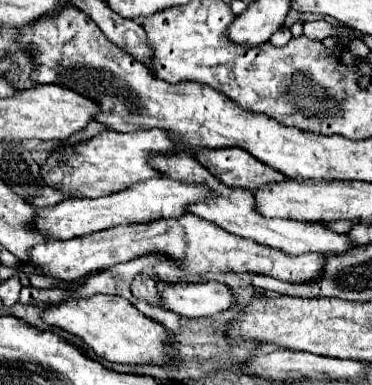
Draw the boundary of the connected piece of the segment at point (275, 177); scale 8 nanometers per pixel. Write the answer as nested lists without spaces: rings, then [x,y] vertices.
[[[239,147],[221,151],[195,149],[193,153],[197,155],[199,163],[227,187],[243,187],[257,191],[257,187],[281,183],[281,179],[287,179],[285,175],[281,175],[281,171],[275,171],[273,167],[261,163]]]

